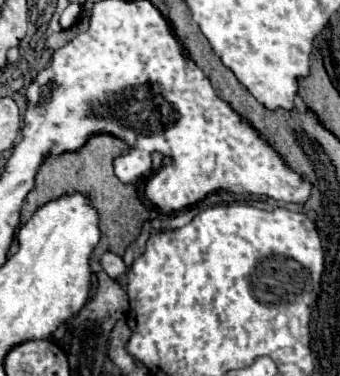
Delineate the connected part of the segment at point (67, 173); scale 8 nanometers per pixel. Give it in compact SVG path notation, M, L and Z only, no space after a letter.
M96 135L76 153L66 153L60 157L48 157L36 175L34 189L30 191L30 195L24 201L22 225L26 221L30 221L34 211L38 207L46 205L48 201L60 199L62 195L82 193L82 195L86 195L88 203L98 211L98 217L100 217L102 239L100 239L98 247L94 249L92 259L98 261L102 257L102 253L106 253L106 251L112 251L112 253L122 257L126 247L138 237L142 221L152 219L152 217L160 217L160 211L156 211L154 207L148 207L146 201L140 197L138 185L126 185L114 175L114 159L118 155L124 155L126 147L128 145L124 141L120 141L112 135Z

